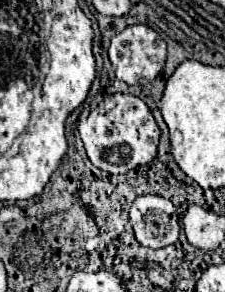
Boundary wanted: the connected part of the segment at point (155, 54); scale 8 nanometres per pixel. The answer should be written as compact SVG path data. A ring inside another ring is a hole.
M143 24L127 26L123 32L119 32L111 38L111 46L109 46L111 66L115 70L115 76L127 84L149 84L149 82L153 82L155 76L165 66L165 56L167 56L165 40L153 28L143 26Z

